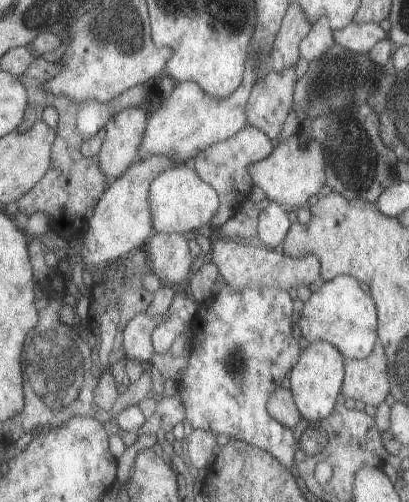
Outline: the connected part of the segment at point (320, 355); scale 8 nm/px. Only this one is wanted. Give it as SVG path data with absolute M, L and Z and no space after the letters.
M309 342L301 362L291 370L291 388L307 420L323 420L335 408L335 398L345 382L345 356L331 342Z

